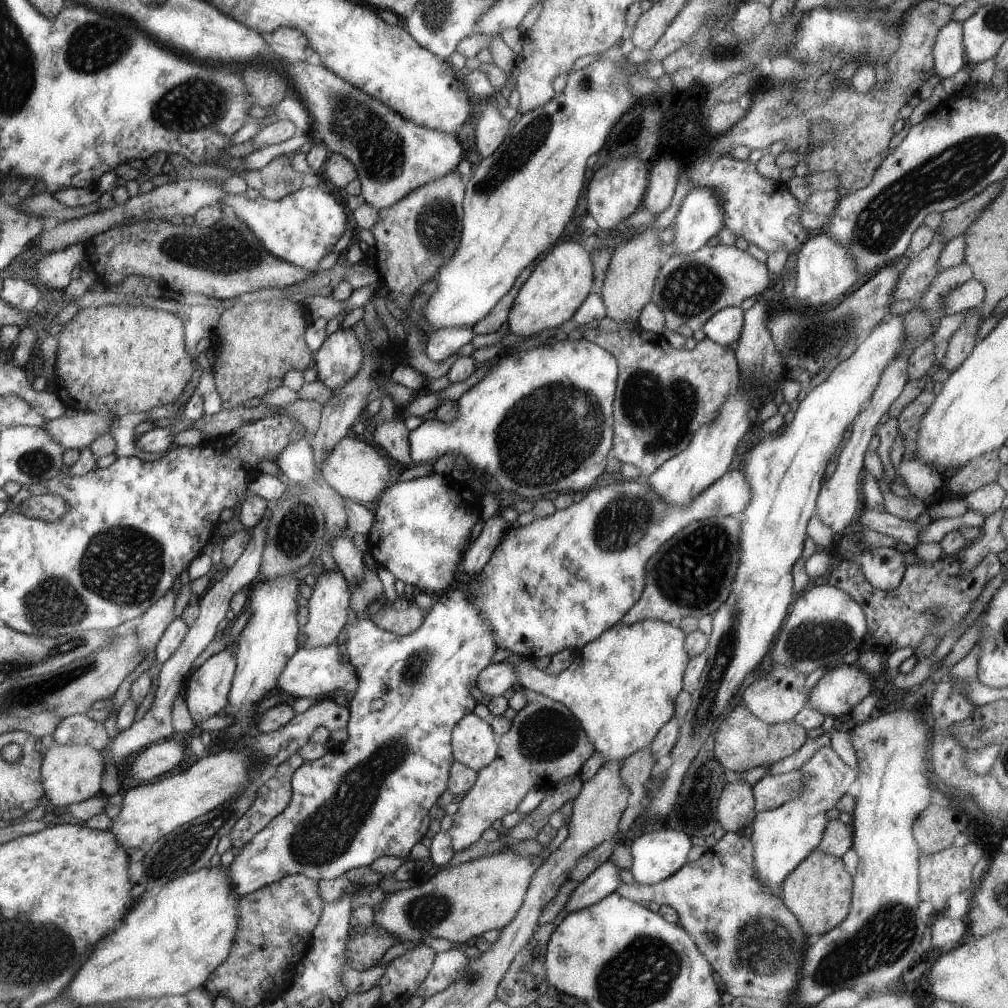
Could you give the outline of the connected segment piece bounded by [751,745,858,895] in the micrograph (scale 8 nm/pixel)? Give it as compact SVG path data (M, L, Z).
M830 745L821 747L816 751L812 758L802 765L799 771L803 776L803 787L799 795L781 804L778 808L757 813L752 823L754 831L751 834L751 839L755 846L753 855L757 877L765 887L772 889L773 893L777 895L780 895L781 884L785 882L789 874L817 848L819 842L823 839L824 831L829 823L826 812L834 808L846 792L852 792L856 788L858 770L846 765Z

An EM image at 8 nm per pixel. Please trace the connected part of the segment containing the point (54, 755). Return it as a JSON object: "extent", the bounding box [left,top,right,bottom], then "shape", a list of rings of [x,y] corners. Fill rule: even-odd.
{"extent":[42,744,105,812],"shape":[[[55,744],[42,759],[42,784],[49,802],[56,806],[56,812],[96,796],[102,790],[102,774],[105,772],[101,751],[86,745]]]}

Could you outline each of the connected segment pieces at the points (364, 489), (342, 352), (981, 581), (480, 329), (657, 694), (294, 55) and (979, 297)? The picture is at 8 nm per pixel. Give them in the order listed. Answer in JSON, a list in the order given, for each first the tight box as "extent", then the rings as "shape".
[{"extent":[320,434,392,508],"shape":[[[352,434],[346,435],[328,453],[327,459],[321,465],[320,476],[334,487],[343,497],[350,501],[362,503],[366,508],[374,508],[380,494],[390,488],[392,480],[392,470],[388,462],[387,454],[380,454],[378,448],[368,446],[362,440],[352,438]]]},{"extent":[315,328,364,391],"shape":[[[352,328],[338,329],[328,335],[315,355],[317,379],[333,391],[348,383],[361,370],[364,354],[352,331]]]},{"extent":[828,553,1004,654],"shape":[[[988,553],[978,561],[978,564],[963,577],[959,577],[959,565],[961,564],[960,556],[942,555],[934,561],[916,561],[914,564],[907,565],[905,568],[903,579],[900,586],[894,588],[893,591],[884,592],[883,590],[874,588],[865,577],[862,567],[858,563],[852,561],[842,561],[838,563],[828,575],[828,585],[845,590],[856,602],[859,602],[864,609],[868,632],[862,641],[861,646],[857,649],[859,654],[864,649],[874,649],[874,652],[880,654],[892,654],[898,648],[912,648],[917,651],[923,640],[931,632],[937,635],[939,643],[950,630],[956,628],[964,622],[966,614],[974,608],[978,596],[982,594],[982,590],[986,588],[986,584],[994,578],[999,572],[1004,571],[1004,566],[1000,563],[997,553]]]},{"extent":[473,266,532,338],"shape":[[[532,266],[525,268],[522,274],[516,279],[514,286],[506,293],[498,304],[490,310],[490,312],[482,319],[479,320],[474,326],[473,331],[476,334],[476,338],[479,335],[487,335],[490,333],[498,332],[498,329],[504,324],[509,317],[510,309],[512,308],[514,299],[519,293],[520,287],[528,280],[530,273],[532,272]]]},{"extent":[501,619,692,763],"shape":[[[644,619],[633,625],[609,628],[581,650],[573,650],[572,664],[558,675],[550,675],[546,670],[540,670],[534,661],[524,660],[514,653],[504,653],[501,658],[515,664],[519,684],[524,689],[545,694],[570,708],[593,740],[595,753],[600,753],[605,763],[624,760],[633,752],[650,747],[662,726],[674,716],[674,700],[684,690],[684,676],[692,658],[687,651],[686,640],[687,634],[682,627],[668,621]]]},{"extent":[263,28,309,62],"shape":[[[277,28],[274,32],[263,32],[263,36],[278,57],[289,62],[305,60],[304,50],[308,48],[309,40],[297,28]]]},{"extent":[942,278,985,316],"shape":[[[972,278],[963,285],[953,288],[943,302],[942,316],[958,314],[964,310],[980,308],[985,299],[985,286]]]}]

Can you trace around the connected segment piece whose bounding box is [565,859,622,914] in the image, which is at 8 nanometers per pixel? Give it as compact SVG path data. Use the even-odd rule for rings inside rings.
M611 859L606 860L574 889L565 906L567 914L600 902L617 891L621 884L620 867Z

